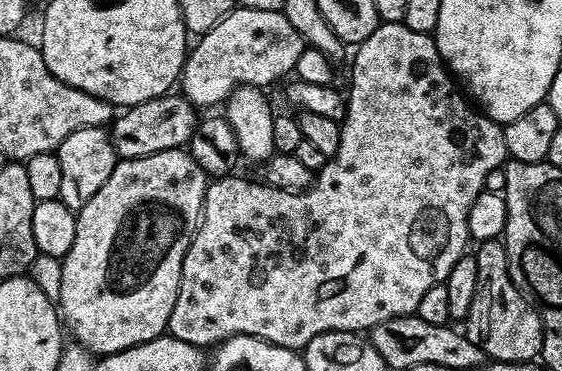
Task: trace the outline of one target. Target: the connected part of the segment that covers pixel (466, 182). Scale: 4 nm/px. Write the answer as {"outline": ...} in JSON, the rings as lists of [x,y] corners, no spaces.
{"outline":[[[387,21],[378,24],[377,30],[367,35],[367,39],[356,46],[354,53],[357,54],[353,57],[353,74],[349,77],[344,120],[340,122],[339,151],[335,156],[328,158],[321,169],[316,170],[313,184],[305,192],[283,191],[261,179],[248,181],[245,177],[237,177],[238,175],[222,175],[212,178],[206,184],[201,224],[198,225],[197,233],[187,247],[187,255],[183,255],[181,282],[175,307],[171,311],[168,336],[183,339],[183,343],[216,347],[228,337],[251,335],[288,349],[301,351],[312,337],[320,333],[372,331],[376,325],[387,319],[416,314],[419,299],[423,299],[425,292],[444,283],[447,275],[451,275],[451,267],[455,267],[460,257],[466,256],[465,244],[470,244],[471,241],[467,227],[467,211],[486,188],[485,180],[497,168],[498,172],[507,161],[504,128],[485,116],[484,112],[474,108],[468,100],[465,102],[461,98],[462,90],[445,68],[437,50],[437,42],[430,34],[411,31],[411,27],[399,21]]]}

